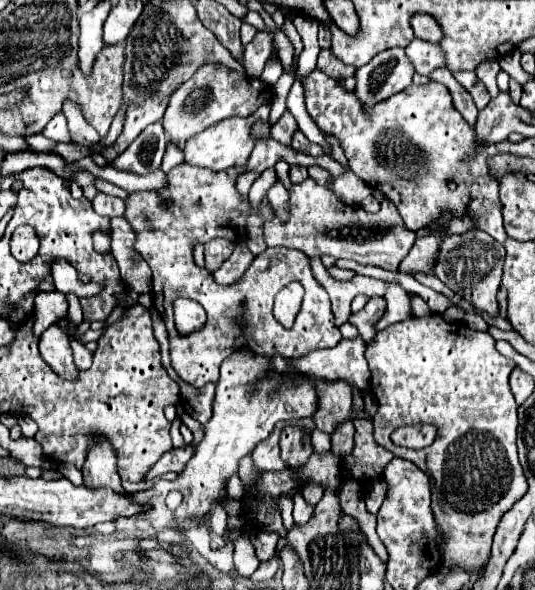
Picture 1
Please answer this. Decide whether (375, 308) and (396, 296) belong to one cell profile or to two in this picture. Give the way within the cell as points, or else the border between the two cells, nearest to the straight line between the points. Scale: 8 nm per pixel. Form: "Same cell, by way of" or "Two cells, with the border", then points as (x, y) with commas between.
Two cells, with the border (378, 331), (376, 329), (377, 322), (383, 318), (387, 309), (387, 301), (384, 295)

